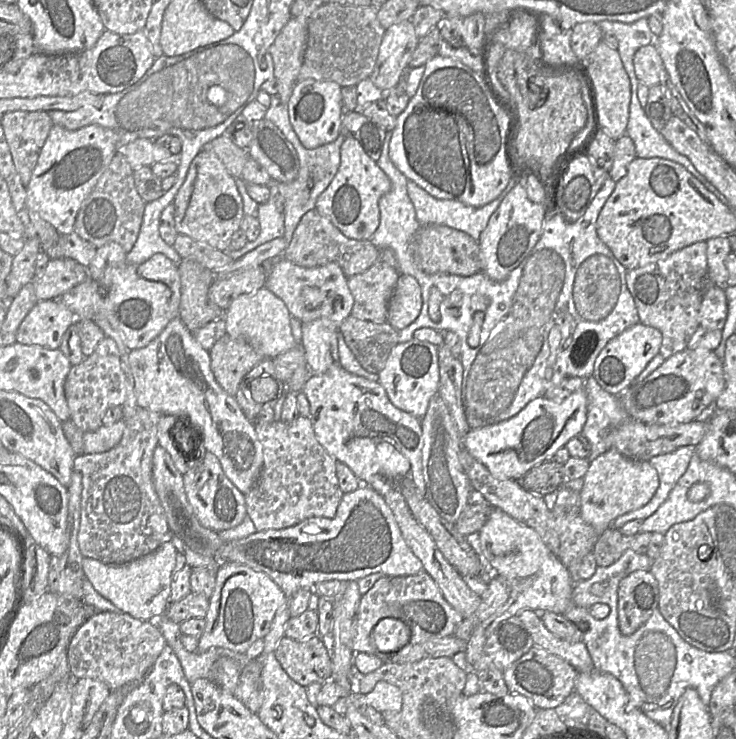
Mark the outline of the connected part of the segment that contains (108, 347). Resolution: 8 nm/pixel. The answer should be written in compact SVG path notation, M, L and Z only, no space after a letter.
M103 338L94 352L86 357L80 364L71 367L64 383L64 392L70 411L70 420L83 432L93 432L102 425L105 412L115 406L122 406L127 395L127 379L122 367L121 353L116 342L109 338Z

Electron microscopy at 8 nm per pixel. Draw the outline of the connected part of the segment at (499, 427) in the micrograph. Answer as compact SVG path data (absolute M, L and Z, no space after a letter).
M582 387L561 402L545 396L531 400L515 416L470 430L462 439L464 448L499 480L520 480L530 469L553 458L557 450L582 432L587 419L587 394Z

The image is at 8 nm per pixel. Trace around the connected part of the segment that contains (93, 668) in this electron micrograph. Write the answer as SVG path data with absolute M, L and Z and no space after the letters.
M97 611L73 634L67 658L74 679L98 679L112 691L140 681L165 646L165 638L156 622L137 619L126 613Z

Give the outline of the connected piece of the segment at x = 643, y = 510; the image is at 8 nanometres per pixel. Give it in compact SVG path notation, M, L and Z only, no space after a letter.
M684 445L676 450L659 454L649 459L649 463L657 470L659 486L653 497L642 507L617 517L611 527L618 530L627 522L651 516L665 501L679 478L686 471L696 450L695 445Z

